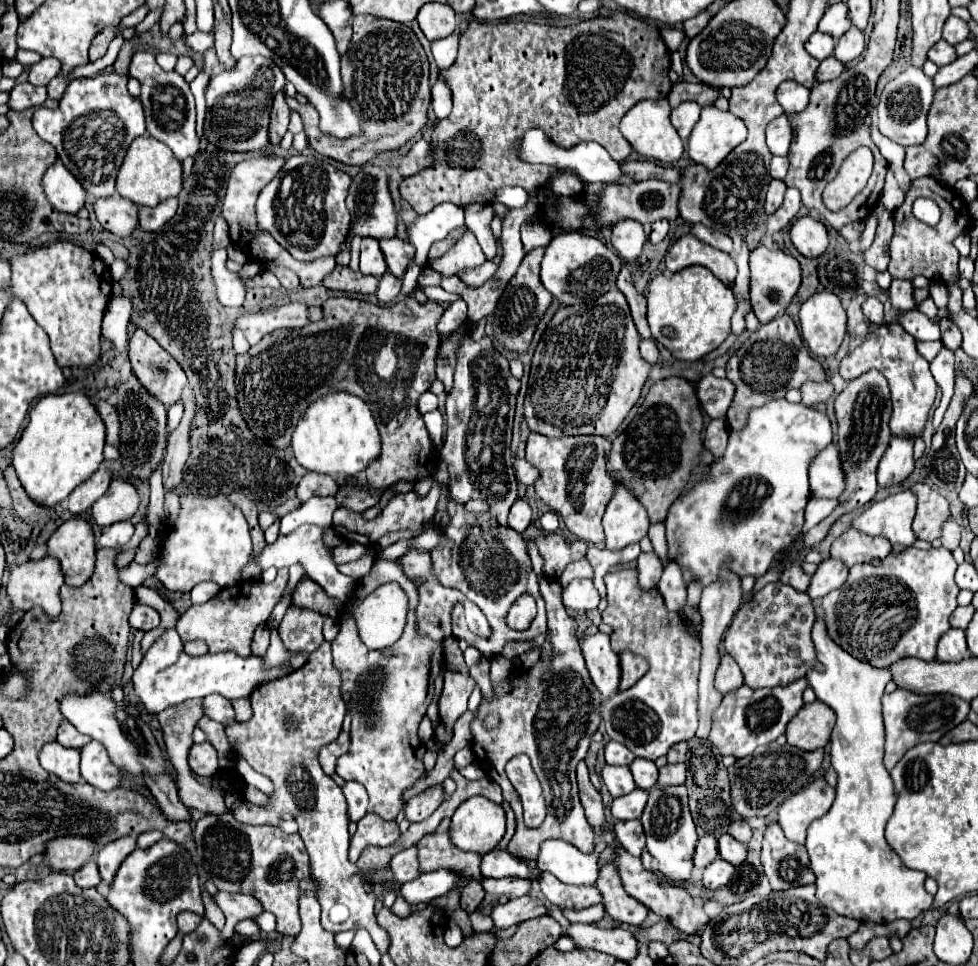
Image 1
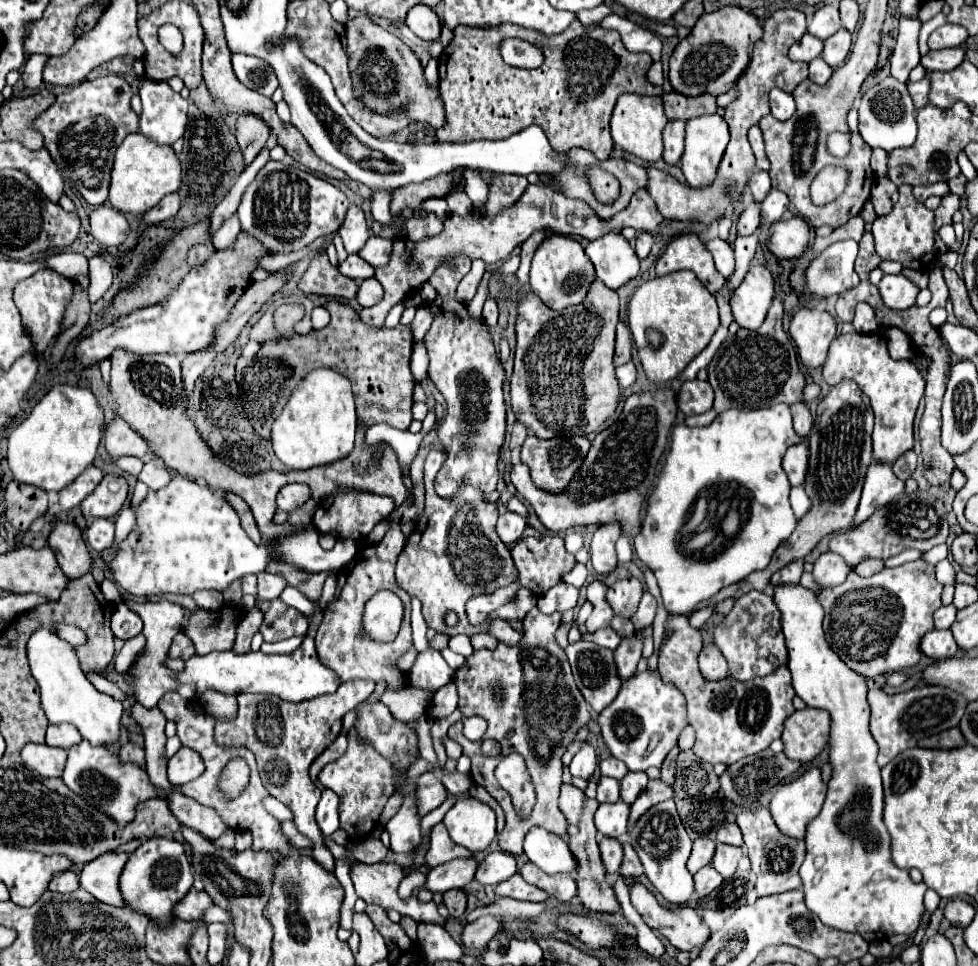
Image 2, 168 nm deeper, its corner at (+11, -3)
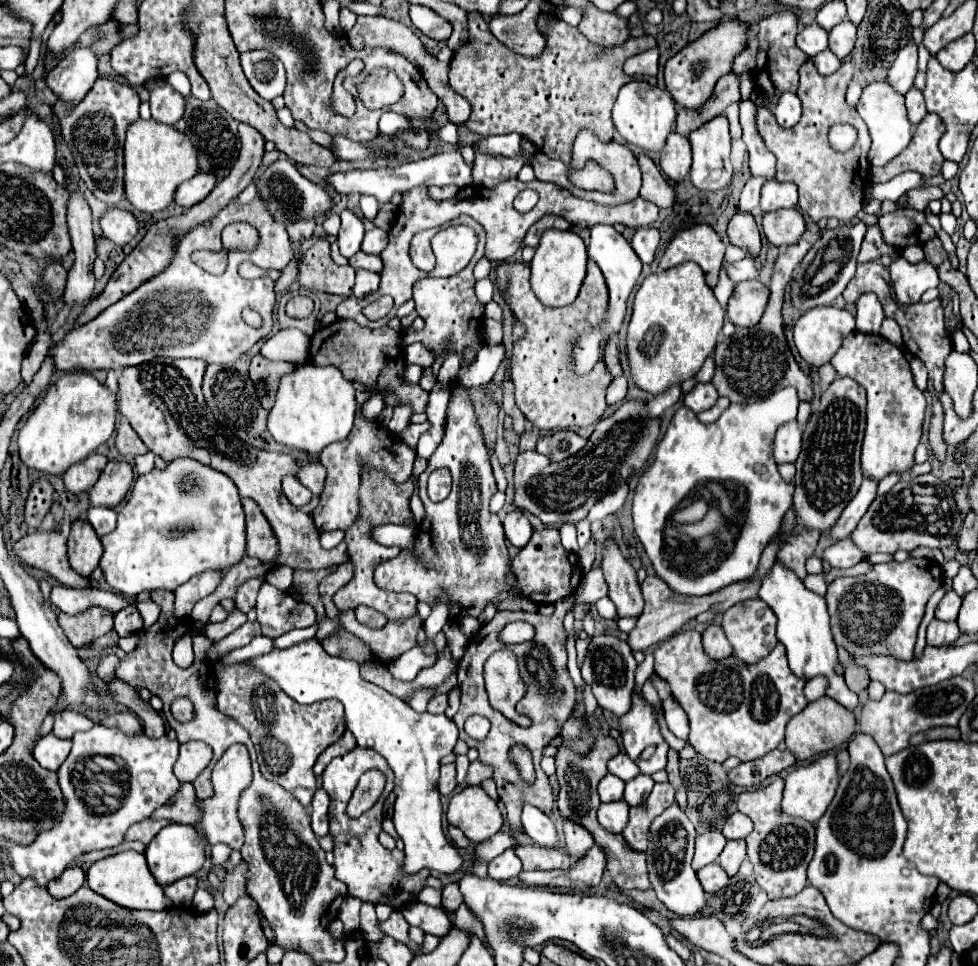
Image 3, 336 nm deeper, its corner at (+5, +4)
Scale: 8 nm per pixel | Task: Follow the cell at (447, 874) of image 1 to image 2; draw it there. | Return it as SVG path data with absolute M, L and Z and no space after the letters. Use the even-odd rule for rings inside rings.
M454 859L442 863L428 871L424 887L432 893L444 893L450 889L462 889L474 879L476 861L474 859Z

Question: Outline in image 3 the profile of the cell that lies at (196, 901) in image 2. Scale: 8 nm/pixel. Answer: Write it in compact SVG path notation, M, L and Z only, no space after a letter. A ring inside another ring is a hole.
M186 876L182 880L176 880L174 884L162 886L164 894L174 902L174 906L192 906L192 896L196 892L196 876Z

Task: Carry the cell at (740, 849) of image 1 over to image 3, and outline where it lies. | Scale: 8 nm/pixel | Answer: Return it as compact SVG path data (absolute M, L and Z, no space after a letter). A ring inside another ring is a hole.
M730 840L728 844L726 844L726 848L722 850L722 854L718 856L718 864L726 870L726 874L732 878L736 872L738 872L738 868L740 868L740 864L746 860L746 842L744 840Z

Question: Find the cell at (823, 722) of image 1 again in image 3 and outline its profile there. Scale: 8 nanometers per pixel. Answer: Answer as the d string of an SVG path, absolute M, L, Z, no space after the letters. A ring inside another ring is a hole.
M822 696L814 702L810 702L802 712L790 718L786 724L786 746L798 760L808 760L812 756L824 754L844 742L848 742L856 728L856 716L854 712L840 706L836 700Z

